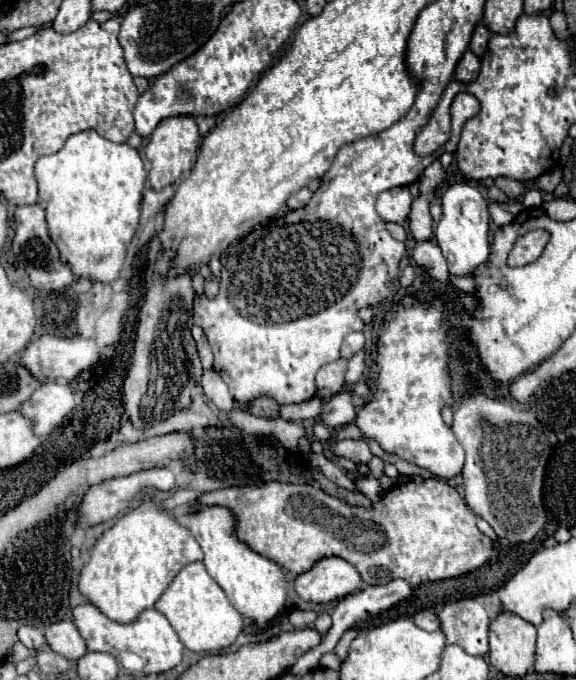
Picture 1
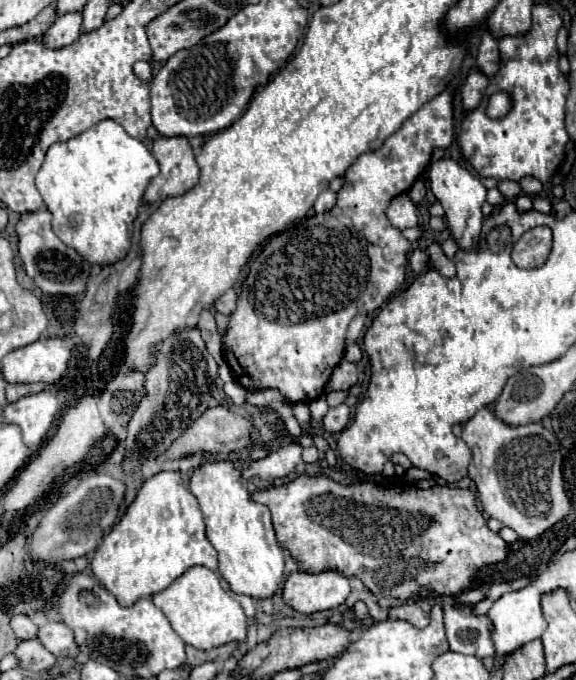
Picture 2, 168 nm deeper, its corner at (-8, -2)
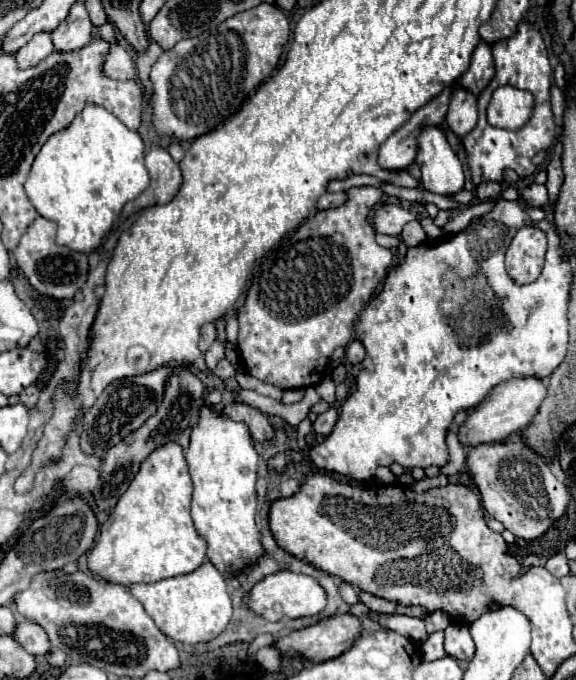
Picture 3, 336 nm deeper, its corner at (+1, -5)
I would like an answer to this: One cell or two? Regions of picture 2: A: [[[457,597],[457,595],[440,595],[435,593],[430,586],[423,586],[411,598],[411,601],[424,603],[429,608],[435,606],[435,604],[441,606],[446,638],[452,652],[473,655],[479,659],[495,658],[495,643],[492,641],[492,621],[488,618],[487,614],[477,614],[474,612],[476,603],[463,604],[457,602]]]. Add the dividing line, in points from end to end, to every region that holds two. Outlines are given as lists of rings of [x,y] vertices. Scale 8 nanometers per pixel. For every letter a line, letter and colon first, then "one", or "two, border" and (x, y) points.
A: one

